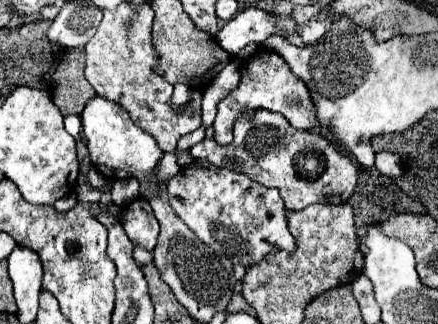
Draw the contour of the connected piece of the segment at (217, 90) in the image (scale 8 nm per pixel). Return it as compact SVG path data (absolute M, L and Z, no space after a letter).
M230 62L224 72L220 72L214 82L207 86L202 96L202 125L212 126L216 116L216 106L219 101L228 96L232 90L236 90L240 84L240 68Z

